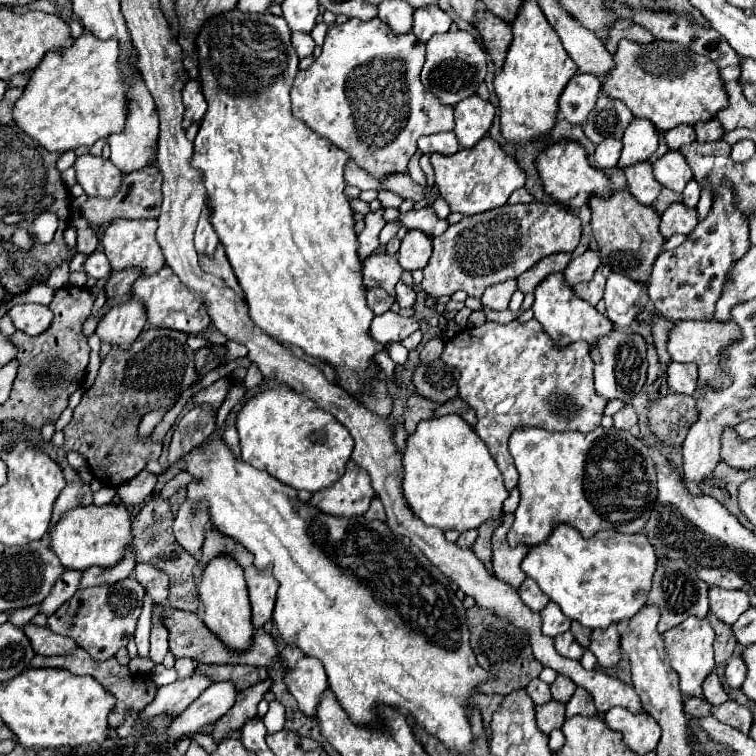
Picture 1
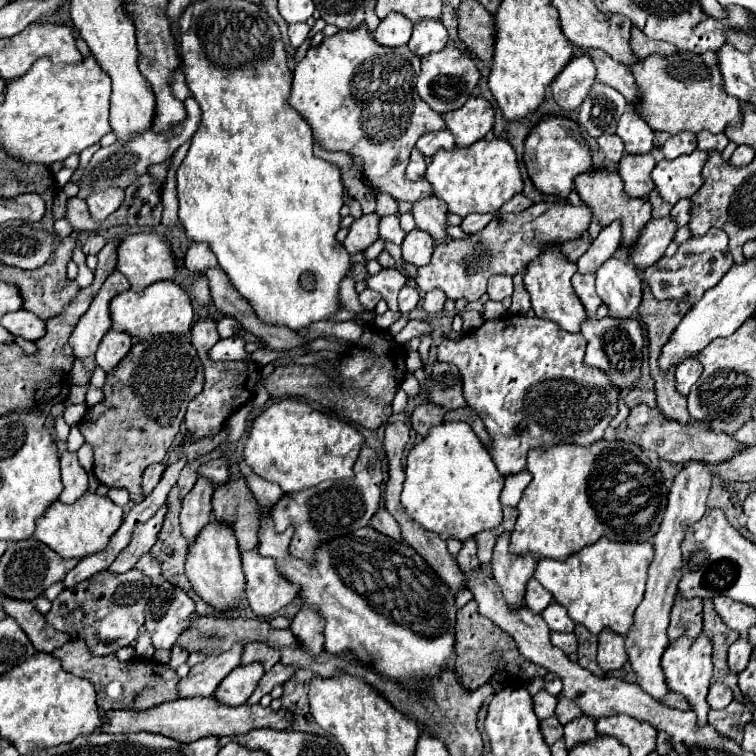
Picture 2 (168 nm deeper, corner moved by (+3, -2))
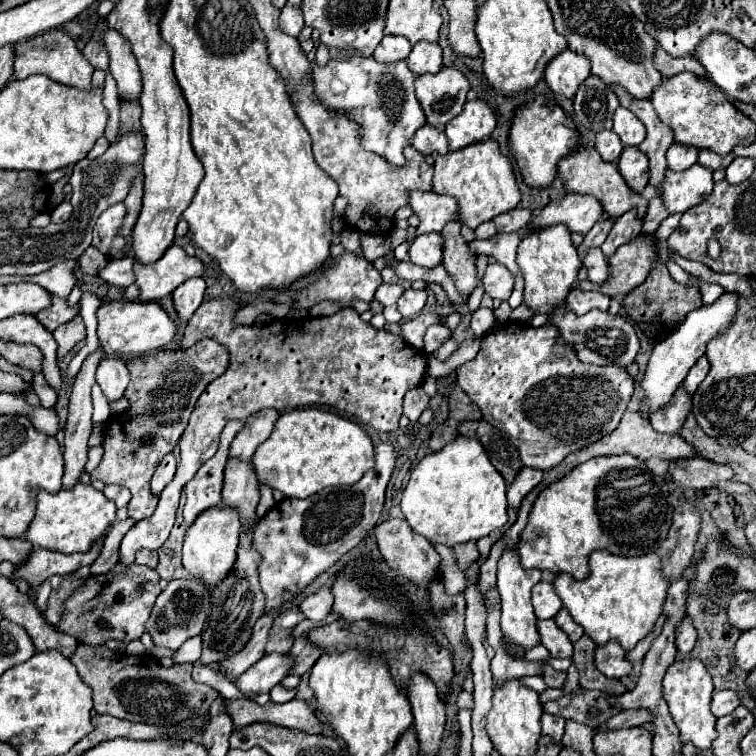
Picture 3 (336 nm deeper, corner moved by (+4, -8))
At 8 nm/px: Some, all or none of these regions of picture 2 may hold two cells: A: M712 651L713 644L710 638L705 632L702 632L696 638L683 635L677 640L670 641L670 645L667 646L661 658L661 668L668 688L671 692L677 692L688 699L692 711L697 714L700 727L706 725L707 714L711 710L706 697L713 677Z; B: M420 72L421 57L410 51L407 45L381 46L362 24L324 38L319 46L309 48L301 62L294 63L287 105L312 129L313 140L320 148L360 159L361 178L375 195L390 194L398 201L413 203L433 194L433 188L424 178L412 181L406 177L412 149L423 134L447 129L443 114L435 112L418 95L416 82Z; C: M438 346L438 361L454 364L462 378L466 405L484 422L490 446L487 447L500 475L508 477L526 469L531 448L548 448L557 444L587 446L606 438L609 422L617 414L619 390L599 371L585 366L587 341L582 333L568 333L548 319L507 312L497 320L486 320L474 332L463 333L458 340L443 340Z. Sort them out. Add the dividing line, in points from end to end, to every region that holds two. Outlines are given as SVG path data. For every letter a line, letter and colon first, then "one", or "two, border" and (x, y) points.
A: one
B: one
C: one

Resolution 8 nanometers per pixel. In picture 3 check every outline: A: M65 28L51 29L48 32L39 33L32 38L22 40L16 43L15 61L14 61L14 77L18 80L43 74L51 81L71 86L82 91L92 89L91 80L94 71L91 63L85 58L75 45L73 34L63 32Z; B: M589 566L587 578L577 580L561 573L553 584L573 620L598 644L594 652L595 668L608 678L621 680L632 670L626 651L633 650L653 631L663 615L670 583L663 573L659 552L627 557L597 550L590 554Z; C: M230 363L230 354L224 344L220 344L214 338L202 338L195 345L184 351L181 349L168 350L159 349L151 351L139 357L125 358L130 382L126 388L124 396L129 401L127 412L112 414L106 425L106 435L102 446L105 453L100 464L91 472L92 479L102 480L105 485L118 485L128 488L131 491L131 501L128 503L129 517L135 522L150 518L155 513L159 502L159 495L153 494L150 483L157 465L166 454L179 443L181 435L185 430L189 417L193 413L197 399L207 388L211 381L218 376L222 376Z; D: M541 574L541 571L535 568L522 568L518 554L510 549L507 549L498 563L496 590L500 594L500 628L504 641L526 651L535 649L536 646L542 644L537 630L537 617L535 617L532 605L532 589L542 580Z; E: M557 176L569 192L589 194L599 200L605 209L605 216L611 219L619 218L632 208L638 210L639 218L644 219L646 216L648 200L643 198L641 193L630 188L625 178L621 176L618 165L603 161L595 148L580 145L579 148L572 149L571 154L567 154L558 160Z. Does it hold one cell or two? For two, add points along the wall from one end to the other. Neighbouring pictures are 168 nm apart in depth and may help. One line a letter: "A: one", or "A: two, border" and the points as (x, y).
A: one
B: two, border (598, 645), (615, 640), (626, 650)
C: one
D: one
E: one

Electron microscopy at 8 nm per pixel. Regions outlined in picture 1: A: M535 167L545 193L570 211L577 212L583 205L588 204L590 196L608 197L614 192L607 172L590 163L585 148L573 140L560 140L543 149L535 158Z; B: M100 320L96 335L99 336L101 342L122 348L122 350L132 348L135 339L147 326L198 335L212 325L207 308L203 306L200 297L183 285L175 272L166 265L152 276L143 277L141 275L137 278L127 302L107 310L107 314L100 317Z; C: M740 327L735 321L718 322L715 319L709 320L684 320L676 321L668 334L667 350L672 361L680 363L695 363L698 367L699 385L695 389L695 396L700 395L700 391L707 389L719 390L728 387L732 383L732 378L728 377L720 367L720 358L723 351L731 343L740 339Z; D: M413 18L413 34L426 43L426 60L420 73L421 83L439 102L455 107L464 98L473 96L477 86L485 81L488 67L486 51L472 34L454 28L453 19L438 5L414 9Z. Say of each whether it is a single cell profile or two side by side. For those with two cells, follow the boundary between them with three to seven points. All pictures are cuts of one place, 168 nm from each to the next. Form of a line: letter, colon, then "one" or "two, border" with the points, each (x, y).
A: one
B: two, border (131, 297), (138, 300), (144, 307), (147, 325)
C: one
D: two, border (453, 27), (447, 31), (435, 33), (425, 42)

